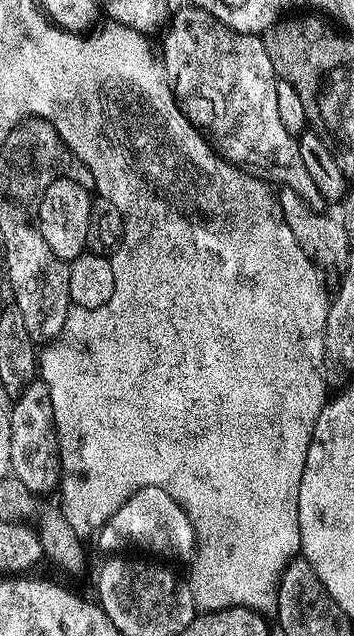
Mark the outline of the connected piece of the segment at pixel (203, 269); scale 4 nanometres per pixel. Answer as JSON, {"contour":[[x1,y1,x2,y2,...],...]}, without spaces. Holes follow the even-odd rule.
{"contour":[[112,21,106,25,104,30,96,32,95,38,83,38,87,36,65,30,60,34,39,34,35,42,43,46,43,58,39,58,43,66,19,66,19,110,27,110,27,106,31,106,31,110,47,110,47,120,55,122,55,130,63,137,64,144,87,165,99,193,96,195,115,207,122,218,122,236,110,257,113,292,109,300,96,310,72,309,63,321,63,330,51,344,55,346,49,347,44,354,42,351,37,358,37,374,49,394,59,445,57,497,63,501,61,517,65,522,75,522,79,514,87,512,93,504,107,506,111,518,113,512,139,490,165,492,183,510,184,518,194,531,195,571,191,574,189,589,195,596,196,607,210,612,244,606,248,610,264,612,275,606,279,575,300,553,297,500,311,433,325,401,322,388,315,383,315,357,321,354,329,298,323,295,320,279,310,273,307,275,303,271,304,263,298,257,291,258,290,252,283,247,279,239,281,226,276,211,275,214,271,211,273,198,267,195,263,187,266,185,216,153,212,143,191,127,190,120,179,111,180,103,164,77,164,71,157,65,156,57,154,60,147,52,140,31,128,30],[23,70,47,74,47,82,23,82],[79,106,87,106,87,114,91,114,87,122,71,122,71,110,79,110]]}

